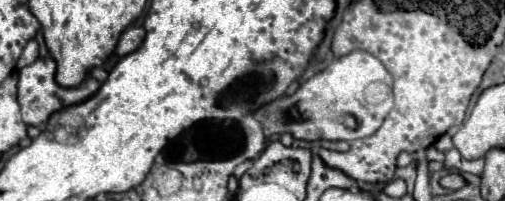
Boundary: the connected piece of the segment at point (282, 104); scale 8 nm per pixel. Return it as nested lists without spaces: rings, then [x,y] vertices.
[[[357,49],[345,57],[333,59],[327,69],[305,81],[293,95],[279,97],[263,105],[255,113],[255,119],[263,125],[267,137],[291,133],[295,139],[303,141],[355,141],[373,135],[381,127],[391,107],[393,77],[379,59]]]

